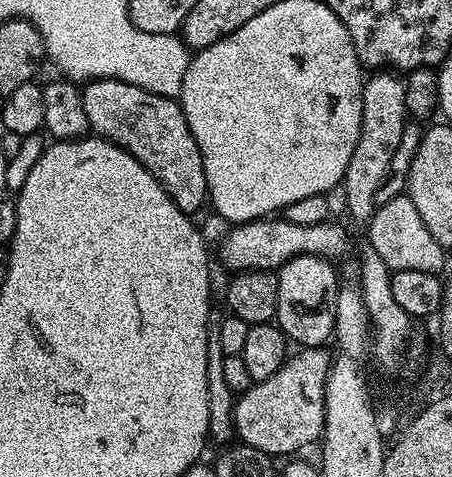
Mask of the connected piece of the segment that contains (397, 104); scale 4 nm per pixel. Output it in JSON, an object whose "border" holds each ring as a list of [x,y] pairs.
{"border":[[[376,70],[364,81],[362,126],[358,134],[358,146],[354,146],[354,154],[350,154],[350,162],[346,166],[342,181],[348,199],[347,215],[361,222],[371,220],[378,207],[375,194],[383,186],[391,170],[391,162],[402,139],[403,128],[410,123],[406,110],[404,80],[396,76],[399,75],[392,70]]]}

